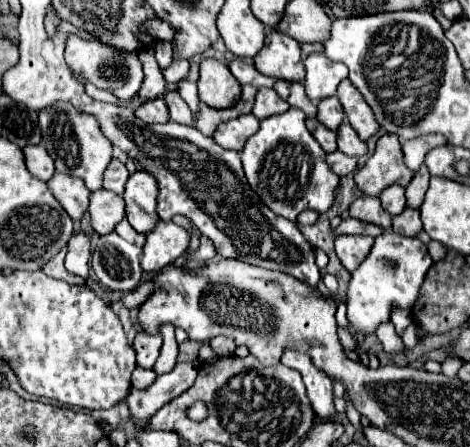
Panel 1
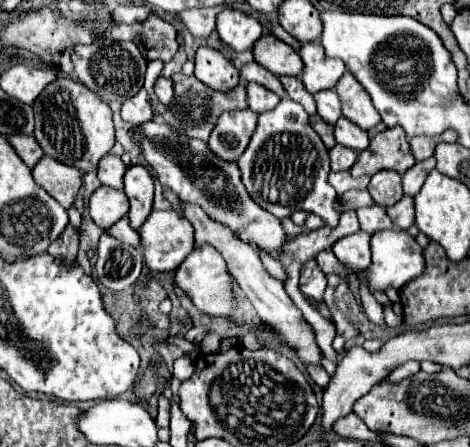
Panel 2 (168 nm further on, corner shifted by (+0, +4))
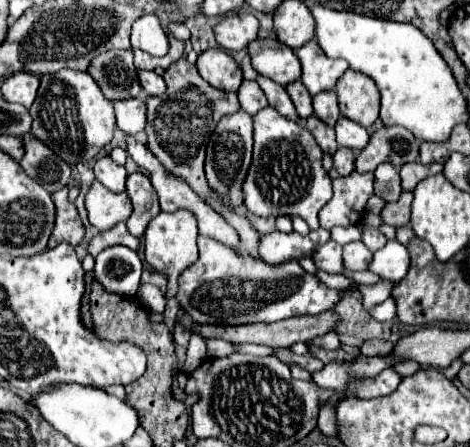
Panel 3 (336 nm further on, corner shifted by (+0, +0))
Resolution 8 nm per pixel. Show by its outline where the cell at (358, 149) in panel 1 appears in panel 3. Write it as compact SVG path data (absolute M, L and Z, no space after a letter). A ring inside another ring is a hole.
M339 117L335 131L337 131L337 143L341 147L351 147L351 149L359 151L369 141L369 133L365 131L365 127L361 127L359 123L355 123L347 117Z

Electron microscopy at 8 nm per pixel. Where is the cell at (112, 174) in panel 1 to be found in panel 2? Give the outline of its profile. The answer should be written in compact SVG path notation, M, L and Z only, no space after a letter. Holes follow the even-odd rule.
M105 155L99 163L99 171L97 177L101 181L101 185L113 187L113 189L123 189L123 173L125 173L125 163L121 161L121 157L115 155Z

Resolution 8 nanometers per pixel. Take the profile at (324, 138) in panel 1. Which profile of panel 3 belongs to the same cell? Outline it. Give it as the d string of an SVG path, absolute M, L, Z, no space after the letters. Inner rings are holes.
M311 115L307 121L305 121L309 133L315 137L315 141L319 143L319 147L323 149L323 153L329 153L333 155L337 151L337 141L335 141L335 129L325 125L323 121L319 121L315 115Z

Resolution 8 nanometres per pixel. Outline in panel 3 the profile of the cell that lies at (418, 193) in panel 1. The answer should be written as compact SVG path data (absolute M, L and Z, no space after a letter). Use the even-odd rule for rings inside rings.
M415 161L415 163L403 165L399 173L401 173L403 189L405 189L405 191L413 191L419 181L423 181L425 177L429 177L429 175L435 173L435 167L427 167L427 165L421 165L419 161Z

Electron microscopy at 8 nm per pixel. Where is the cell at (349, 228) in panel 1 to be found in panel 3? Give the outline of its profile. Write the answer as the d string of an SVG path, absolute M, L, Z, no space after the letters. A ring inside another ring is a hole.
M325 229L309 231L307 235L301 235L297 231L281 233L273 231L259 239L259 257L267 263L279 263L289 259L301 259L309 257L319 245L329 241L329 233Z

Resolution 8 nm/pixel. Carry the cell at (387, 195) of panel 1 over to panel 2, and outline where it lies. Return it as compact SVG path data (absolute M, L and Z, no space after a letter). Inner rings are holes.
M395 171L375 173L371 177L371 183L369 183L367 191L371 193L375 203L379 203L383 207L391 207L391 205L395 205L403 197L401 175L395 173Z

